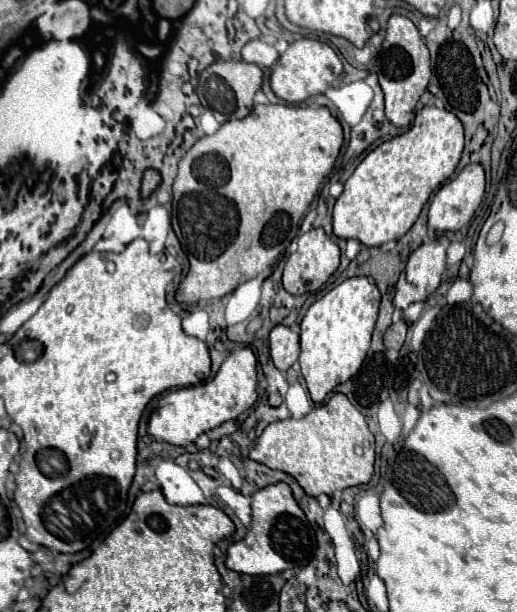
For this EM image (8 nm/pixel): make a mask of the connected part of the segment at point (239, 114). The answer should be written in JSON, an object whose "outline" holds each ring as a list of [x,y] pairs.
{"outline":[[[217,61],[201,73],[201,81],[205,81],[211,75],[225,79],[227,85],[235,91],[235,97],[237,97],[235,113],[231,113],[231,115],[217,113],[219,121],[243,119],[245,115],[249,115],[251,109],[253,109],[253,97],[261,89],[259,67],[255,63],[245,63],[245,61]]]}

